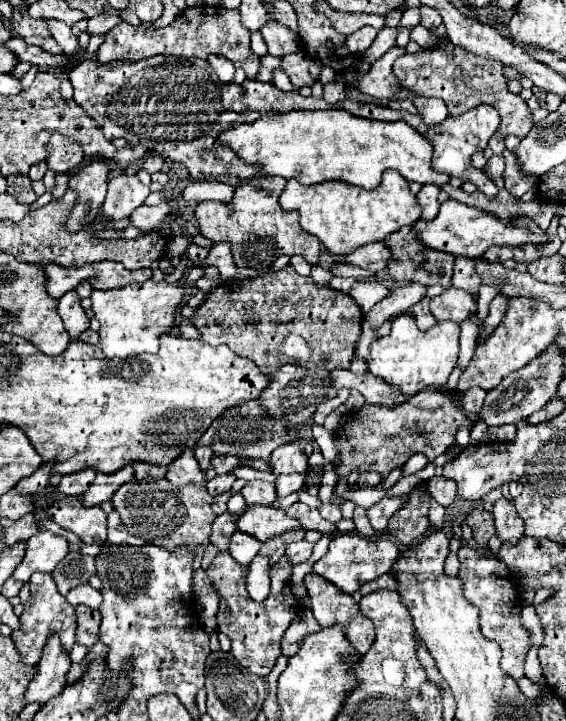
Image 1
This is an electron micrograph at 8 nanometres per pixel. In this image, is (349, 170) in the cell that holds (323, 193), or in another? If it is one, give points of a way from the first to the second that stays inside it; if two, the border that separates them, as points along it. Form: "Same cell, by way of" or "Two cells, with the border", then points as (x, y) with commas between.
Two cells, with the border (288, 181), (298, 179), (303, 185), (342, 181), (370, 191), (378, 188), (386, 170), (396, 169), (406, 180), (409, 180), (409, 183)

